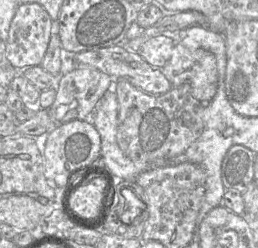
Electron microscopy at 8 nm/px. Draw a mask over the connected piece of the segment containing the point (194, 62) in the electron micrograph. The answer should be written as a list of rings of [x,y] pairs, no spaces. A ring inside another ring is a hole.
[[[181,43],[176,44],[170,60],[161,70],[173,87],[186,88],[201,103],[210,102],[217,92],[217,60],[213,53],[203,48],[188,49]]]

